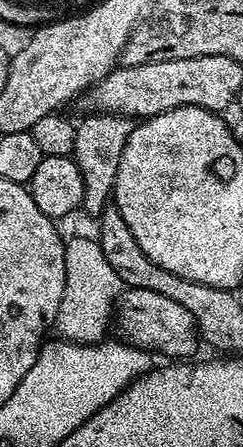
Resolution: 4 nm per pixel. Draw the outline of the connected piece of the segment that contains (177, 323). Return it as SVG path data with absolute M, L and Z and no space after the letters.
M127 288L126 291L120 295L116 306L115 311L113 313L113 320L114 323L117 325L119 324L119 332L118 335L122 337L126 343L131 344L134 346L134 348L141 348L145 352L149 352L152 354L158 354L160 352L161 355L167 356L163 358L170 358L172 361L175 362L183 362L186 361L188 358L194 357L191 356L194 354L195 351L198 350L198 348L201 348L201 337L199 335L199 328L195 324L195 319L193 318L193 314L189 314L189 310L185 310L185 306L180 306L178 302L173 302L173 298L165 298L165 294L157 294L153 290L137 290L136 288Z

